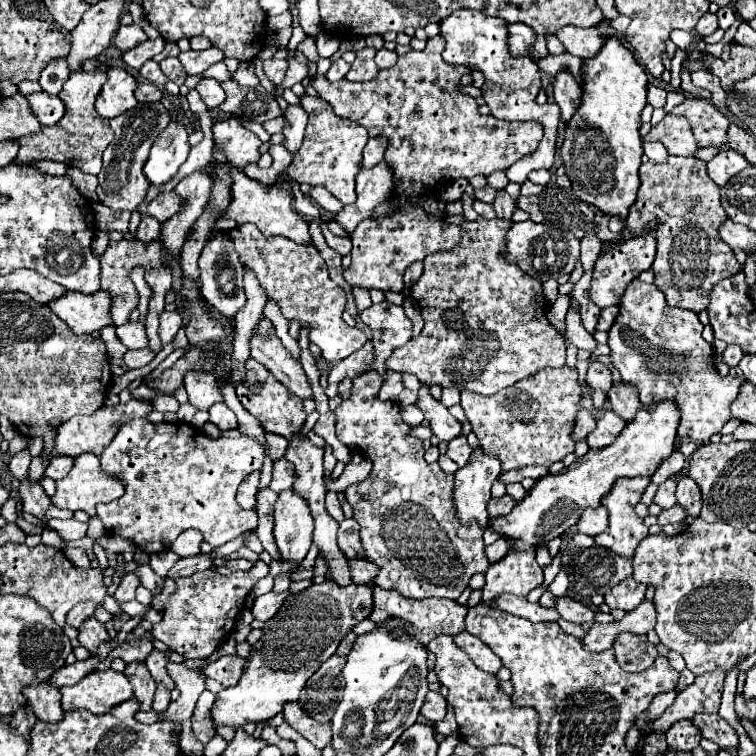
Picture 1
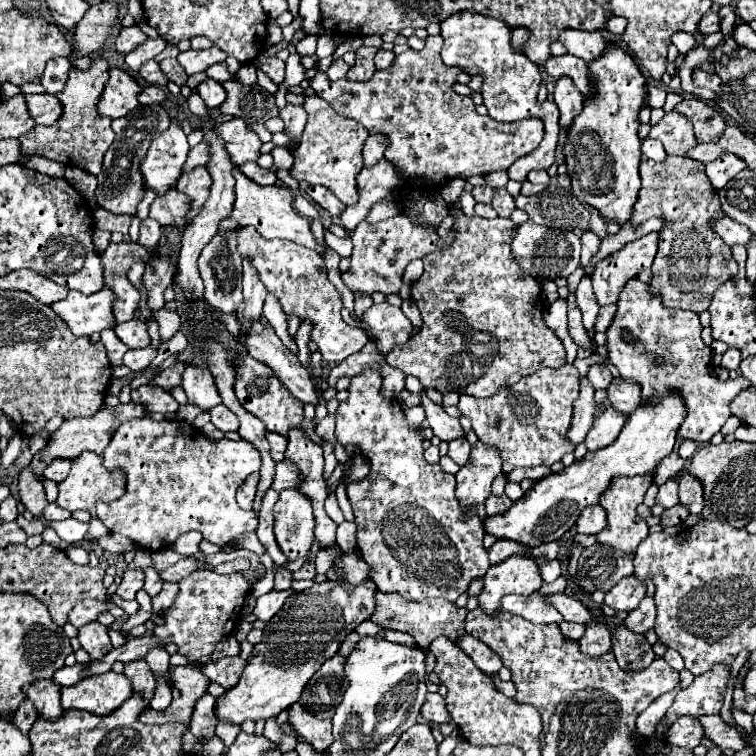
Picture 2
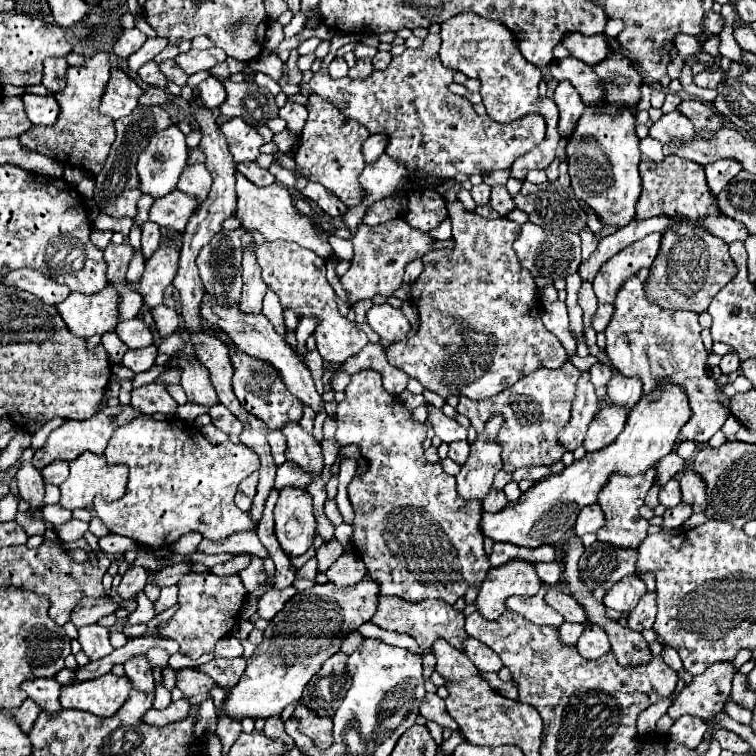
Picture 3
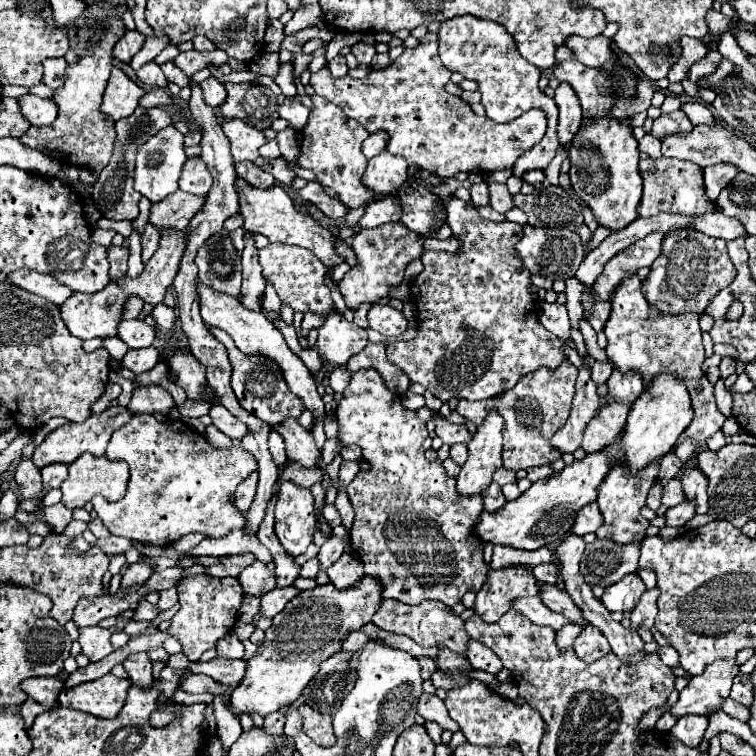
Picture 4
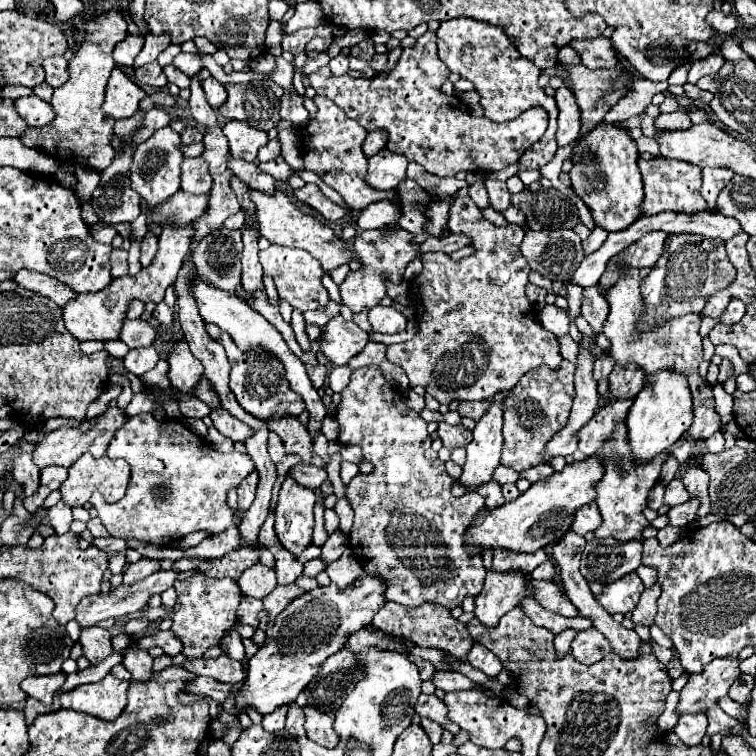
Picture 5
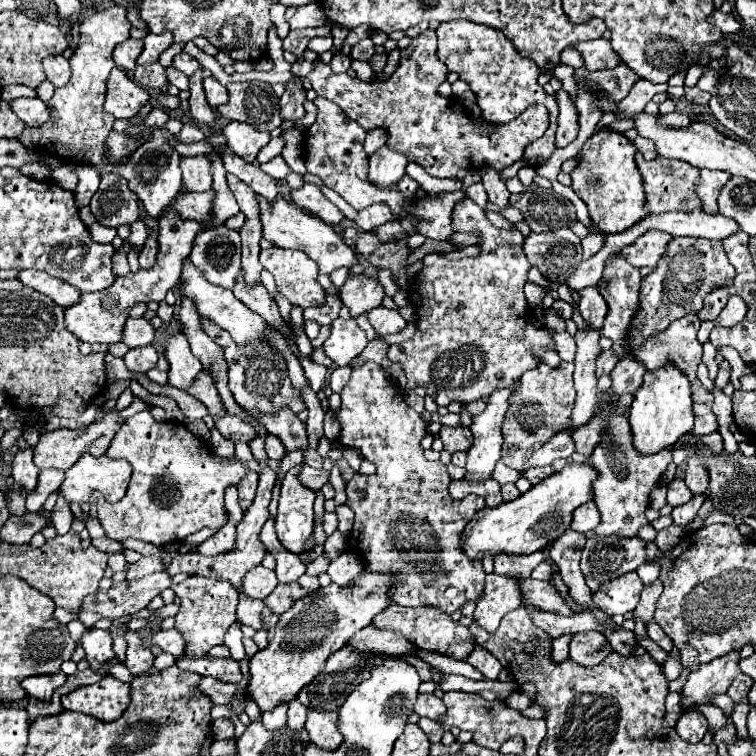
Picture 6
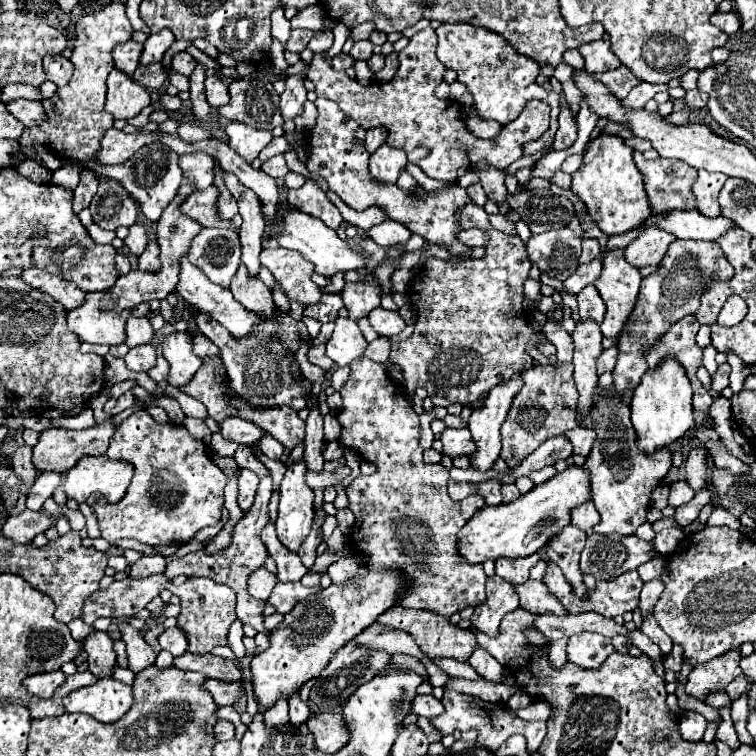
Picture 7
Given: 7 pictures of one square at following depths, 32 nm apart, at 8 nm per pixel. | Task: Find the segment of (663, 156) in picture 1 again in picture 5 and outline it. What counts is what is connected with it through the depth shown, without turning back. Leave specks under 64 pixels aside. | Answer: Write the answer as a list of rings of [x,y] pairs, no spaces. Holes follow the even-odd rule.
[[[642,136],[642,138],[638,138],[638,140],[636,140],[636,144],[638,144],[638,150],[640,150],[640,152],[650,152],[654,158],[656,158],[656,156],[660,156],[660,150],[658,150],[658,142],[656,142],[654,138]]]

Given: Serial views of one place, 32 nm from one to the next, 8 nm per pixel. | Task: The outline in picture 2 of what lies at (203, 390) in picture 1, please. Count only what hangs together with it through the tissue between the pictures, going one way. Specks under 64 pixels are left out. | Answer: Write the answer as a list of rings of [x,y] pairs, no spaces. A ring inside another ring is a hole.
[[[188,366],[182,376],[182,388],[188,394],[188,402],[202,408],[202,410],[210,410],[212,406],[222,402],[216,382],[214,382],[208,368]]]

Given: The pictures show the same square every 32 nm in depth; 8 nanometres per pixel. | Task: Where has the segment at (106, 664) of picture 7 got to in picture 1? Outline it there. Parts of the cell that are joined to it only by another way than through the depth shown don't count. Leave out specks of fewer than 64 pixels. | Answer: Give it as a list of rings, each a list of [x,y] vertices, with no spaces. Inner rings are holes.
[[[96,618],[84,620],[78,630],[80,630],[78,640],[80,640],[80,644],[82,644],[90,654],[96,654],[98,644],[100,644],[102,640],[108,640],[108,632],[106,632],[104,624],[98,622]]]

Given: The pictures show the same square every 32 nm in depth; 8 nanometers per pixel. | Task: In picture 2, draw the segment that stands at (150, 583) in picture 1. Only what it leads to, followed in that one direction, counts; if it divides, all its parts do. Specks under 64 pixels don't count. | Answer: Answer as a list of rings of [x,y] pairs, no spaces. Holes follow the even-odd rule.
[[[144,568],[143,572],[145,575],[143,589],[153,598],[160,593],[164,583],[153,568]]]

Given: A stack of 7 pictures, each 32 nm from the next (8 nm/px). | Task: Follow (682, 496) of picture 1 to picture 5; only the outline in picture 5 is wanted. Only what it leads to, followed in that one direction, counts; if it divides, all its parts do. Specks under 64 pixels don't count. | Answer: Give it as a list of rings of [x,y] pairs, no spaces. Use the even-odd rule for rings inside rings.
[[[692,464],[684,470],[682,474],[682,482],[690,494],[690,498],[698,498],[700,500],[700,508],[698,508],[698,516],[706,516],[710,514],[710,500],[708,500],[708,474]]]

